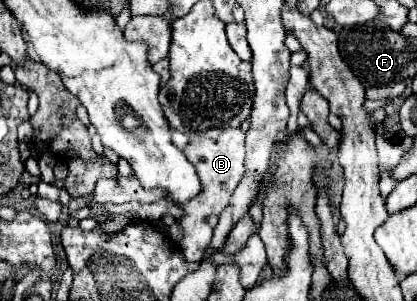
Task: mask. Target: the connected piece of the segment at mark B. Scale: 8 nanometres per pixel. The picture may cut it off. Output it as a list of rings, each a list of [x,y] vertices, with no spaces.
[[[231,128],[231,130],[225,130],[217,140],[193,136],[189,146],[183,152],[195,164],[201,184],[203,184],[203,192],[197,198],[193,198],[191,202],[181,204],[183,218],[179,224],[183,228],[183,238],[181,238],[179,246],[181,246],[183,256],[187,258],[187,262],[201,262],[203,252],[213,236],[213,228],[205,222],[205,218],[211,214],[223,212],[223,208],[229,204],[229,196],[233,194],[239,180],[243,178],[243,172],[245,172],[245,166],[243,166],[243,162],[245,162],[245,132],[241,128]]]

